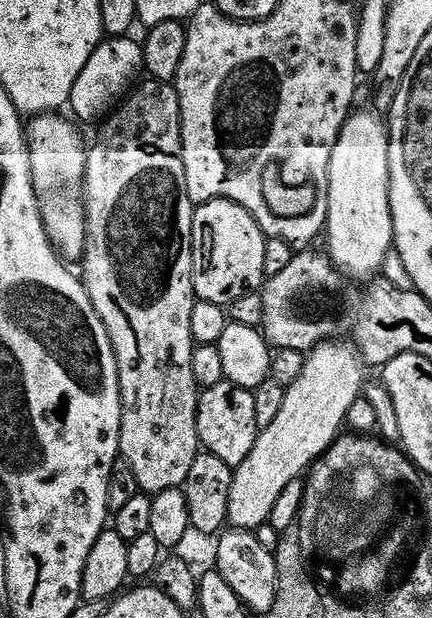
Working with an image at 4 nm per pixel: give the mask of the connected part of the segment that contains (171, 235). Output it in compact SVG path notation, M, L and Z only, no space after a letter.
M153 80L137 85L135 89L116 107L99 127L100 135L96 143L91 143L88 150L88 163L84 169L84 184L82 187L82 201L85 206L85 217L88 220L88 247L84 250L82 267L82 281L88 290L90 300L94 304L94 312L102 320L106 332L112 341L118 364L120 377L120 395L124 405L124 428L120 431L120 452L123 461L128 461L132 474L136 477L139 488L145 495L155 496L167 489L179 490L184 486L190 468L193 467L195 458L202 453L196 417L199 412L201 391L196 385L194 368L192 367L192 354L194 341L191 334L191 316L198 301L194 280L192 279L192 236L194 218L197 207L190 200L190 192L186 188L186 164L184 163L184 149L182 148L182 132L180 131L180 101L175 85L167 82Z

